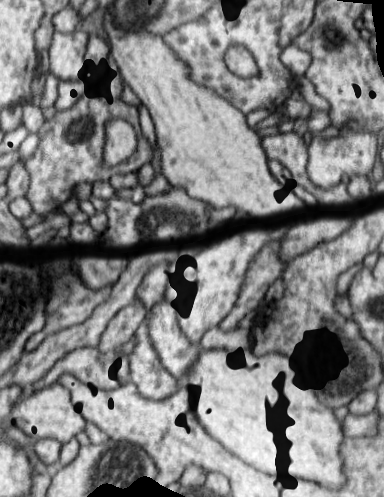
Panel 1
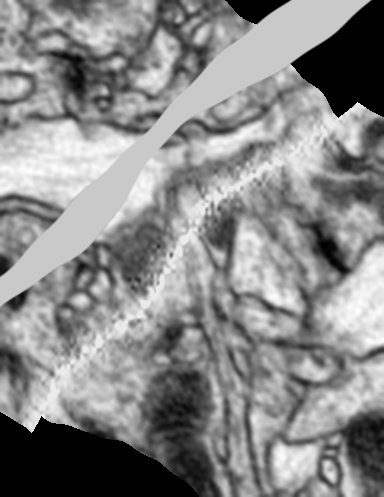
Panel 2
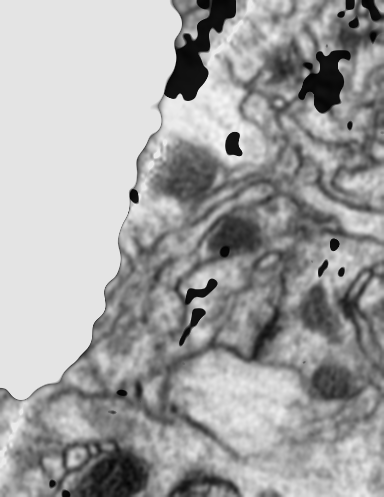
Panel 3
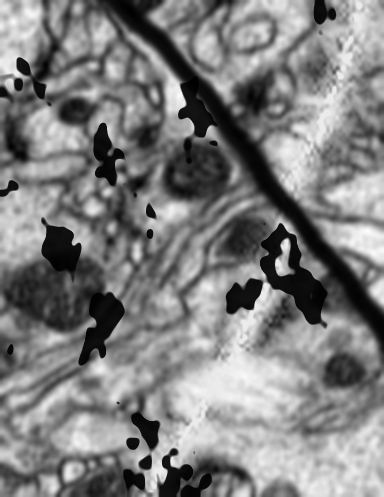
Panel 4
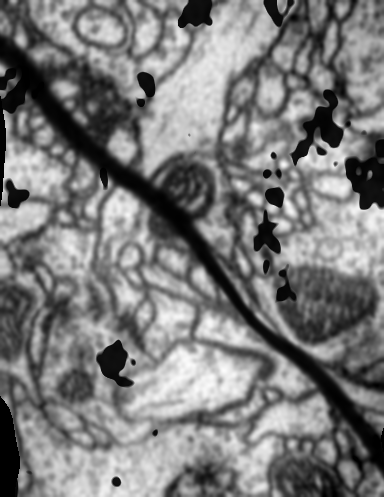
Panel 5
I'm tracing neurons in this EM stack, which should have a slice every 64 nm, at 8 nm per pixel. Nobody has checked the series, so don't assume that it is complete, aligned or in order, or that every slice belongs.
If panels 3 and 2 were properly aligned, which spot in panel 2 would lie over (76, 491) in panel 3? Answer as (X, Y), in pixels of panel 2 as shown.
(358, 488)

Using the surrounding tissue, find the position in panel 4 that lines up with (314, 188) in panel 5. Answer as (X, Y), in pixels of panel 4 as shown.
(64, 172)

